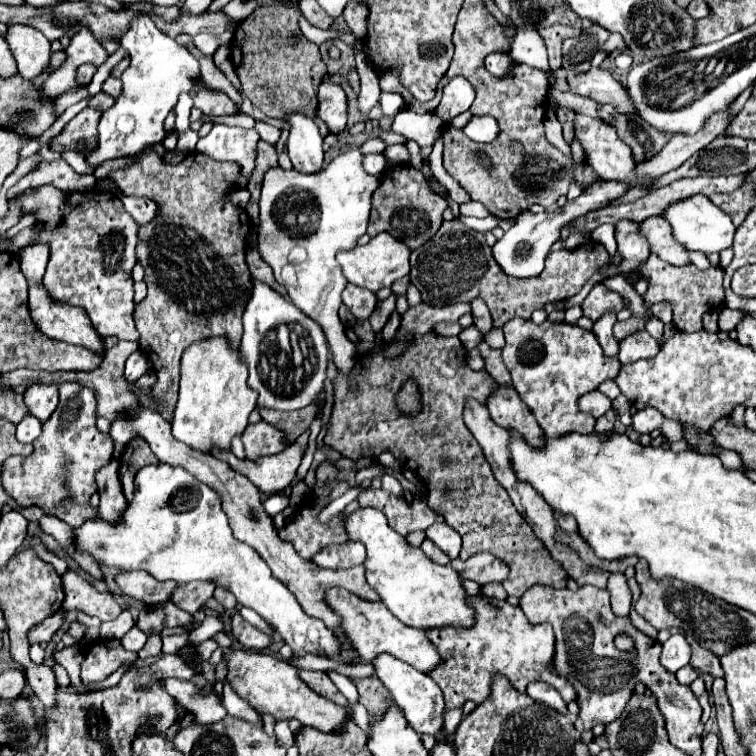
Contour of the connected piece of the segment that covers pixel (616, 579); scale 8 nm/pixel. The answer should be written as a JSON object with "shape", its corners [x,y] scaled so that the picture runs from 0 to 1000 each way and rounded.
{"shape":[[[808,759],[806,770],[803,770],[803,780],[806,780],[811,810],[816,815],[819,812],[832,812],[836,802],[836,786],[832,783],[827,759]]]}

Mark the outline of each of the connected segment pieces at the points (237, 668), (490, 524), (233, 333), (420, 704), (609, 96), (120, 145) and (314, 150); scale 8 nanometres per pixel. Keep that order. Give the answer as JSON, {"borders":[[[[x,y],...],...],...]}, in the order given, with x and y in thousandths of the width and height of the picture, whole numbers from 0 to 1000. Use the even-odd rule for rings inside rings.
{"borders":[[[[308,860],[295,865],[295,873],[300,876],[300,902],[306,905],[308,915],[313,915],[321,926],[327,926],[343,944],[358,944],[364,952],[382,952],[393,950],[403,960],[422,963],[425,968],[446,966],[464,944],[464,939],[438,931],[438,926],[430,926],[427,921],[417,918],[396,894],[388,881],[380,876],[345,862],[327,862],[327,860]]],[[[554,402],[541,407],[530,421],[525,447],[530,442],[549,444],[530,471],[512,474],[507,466],[491,466],[472,476],[462,497],[446,492],[440,503],[443,537],[430,587],[467,611],[485,606],[485,601],[499,606],[507,598],[517,598],[533,619],[546,622],[567,648],[567,672],[581,677],[591,693],[610,706],[612,725],[607,738],[647,730],[676,751],[676,762],[665,770],[673,788],[689,791],[692,783],[708,772],[745,778],[747,757],[742,746],[726,735],[724,725],[702,704],[702,696],[687,683],[671,648],[652,632],[634,585],[612,558],[615,524],[642,532],[652,516],[652,500],[644,492],[618,487],[610,450],[602,444],[581,444],[573,437],[581,426],[599,426],[618,413],[620,402]],[[538,500],[549,500],[560,521],[560,542],[549,553],[533,550],[522,537],[522,521]]],[[[253,201],[237,217],[218,217],[205,204],[189,204],[187,212],[165,225],[152,225],[147,233],[155,238],[157,251],[168,259],[193,261],[205,265],[213,272],[210,286],[194,299],[184,302],[184,320],[179,328],[184,349],[192,354],[189,373],[197,386],[189,399],[179,407],[179,431],[184,437],[187,466],[194,466],[200,476],[200,489],[208,505],[200,511],[200,526],[208,532],[208,545],[226,556],[231,532],[234,532],[234,508],[237,508],[237,479],[242,463],[253,452],[274,450],[279,444],[300,444],[303,458],[311,463],[316,458],[321,429],[319,418],[324,413],[327,397],[332,394],[332,362],[324,349],[324,320],[332,310],[332,291],[327,280],[316,272],[300,270],[298,259],[308,251],[313,241],[313,220],[308,214],[287,214],[276,206]]],[[[499,868],[493,876],[499,897],[507,902],[507,907],[515,913],[517,923],[522,931],[530,937],[536,952],[552,971],[570,971],[581,974],[583,971],[583,958],[586,958],[586,918],[581,915],[581,907],[560,889],[544,884],[541,878],[520,870],[520,868]]],[[[784,87],[776,95],[766,95],[766,101],[761,101],[761,95],[753,95],[750,114],[755,124],[782,130],[790,138],[811,138],[821,151],[837,148],[837,140],[829,132],[827,116],[800,90]]],[[[179,16],[171,42],[165,48],[160,48],[157,53],[160,63],[168,63],[173,71],[173,87],[163,95],[160,106],[163,106],[163,122],[155,130],[152,140],[139,146],[131,161],[131,196],[128,201],[112,206],[115,217],[126,225],[131,217],[136,217],[144,209],[163,209],[163,206],[173,206],[187,201],[194,193],[210,190],[218,183],[218,172],[216,172],[216,161],[221,156],[221,151],[229,146],[229,140],[234,138],[234,127],[237,122],[250,122],[258,114],[274,114],[271,108],[266,108],[266,98],[263,98],[263,79],[255,77],[245,61],[234,58],[229,50],[224,50],[221,45],[216,45],[205,29],[189,19],[189,16]]],[[[385,151],[385,172],[380,185],[382,209],[393,228],[422,230],[427,222],[427,183],[417,161],[401,151]]]]}

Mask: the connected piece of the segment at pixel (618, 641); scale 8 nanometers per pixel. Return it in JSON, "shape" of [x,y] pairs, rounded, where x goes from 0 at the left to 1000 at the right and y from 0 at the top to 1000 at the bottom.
{"shape":[[[821,839],[819,844],[813,844],[813,854],[824,862],[829,862],[835,870],[840,870],[840,849],[835,847],[835,841],[829,839]]]}

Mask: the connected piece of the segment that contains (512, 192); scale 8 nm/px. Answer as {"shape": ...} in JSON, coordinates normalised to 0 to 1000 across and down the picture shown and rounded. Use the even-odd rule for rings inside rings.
{"shape":[[[689,85],[689,87],[679,87],[673,98],[668,98],[665,103],[655,103],[644,98],[639,103],[639,111],[642,116],[639,119],[634,116],[628,122],[631,122],[631,130],[642,130],[642,132],[636,132],[636,138],[628,135],[626,143],[628,143],[628,151],[644,151],[660,161],[660,169],[663,169],[660,180],[647,190],[634,190],[620,185],[610,172],[599,167],[589,167],[589,175],[586,175],[586,185],[589,185],[586,220],[612,249],[620,249],[626,265],[636,267],[652,286],[671,291],[671,288],[681,288],[702,270],[718,270],[718,272],[734,270],[739,259],[750,257],[755,238],[763,238],[769,249],[790,238],[790,230],[782,222],[761,220],[755,209],[750,209],[737,196],[731,196],[721,183],[718,146],[721,146],[726,103],[721,101],[718,93]],[[673,185],[689,188],[694,196],[694,204],[679,206],[671,196]],[[628,198],[639,198],[649,206],[655,220],[649,230],[631,217],[626,206]]]}

